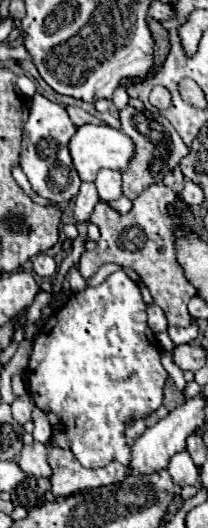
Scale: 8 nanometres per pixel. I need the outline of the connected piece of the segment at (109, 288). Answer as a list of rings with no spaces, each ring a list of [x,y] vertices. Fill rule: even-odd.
[[[122,270],[110,274],[100,286],[86,288],[50,316],[34,340],[26,370],[28,392],[44,412],[56,412],[72,444],[72,452],[84,468],[100,468],[112,460],[128,466],[130,444],[124,438],[124,422],[134,416],[148,416],[162,404],[162,388],[168,378],[160,364],[160,348],[146,324],[146,302],[138,284]]]

